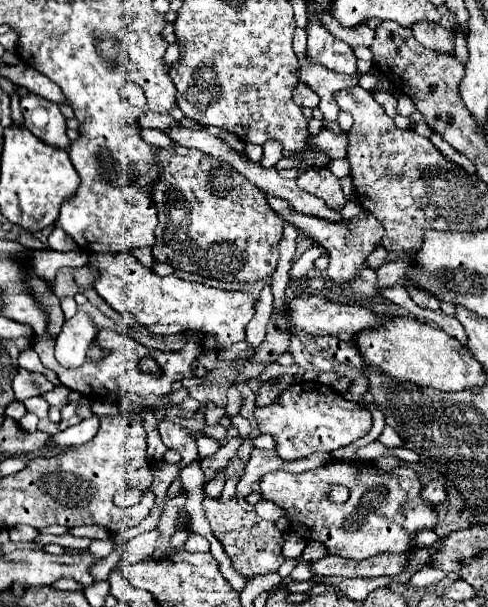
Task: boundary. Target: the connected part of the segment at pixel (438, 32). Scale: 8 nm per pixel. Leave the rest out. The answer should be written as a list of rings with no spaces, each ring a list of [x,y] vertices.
[[[418,21],[418,23],[412,25],[412,33],[422,45],[426,45],[434,51],[454,53],[454,31],[444,29],[442,25]]]

